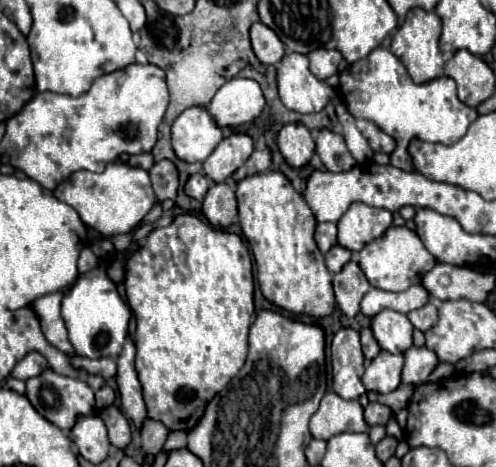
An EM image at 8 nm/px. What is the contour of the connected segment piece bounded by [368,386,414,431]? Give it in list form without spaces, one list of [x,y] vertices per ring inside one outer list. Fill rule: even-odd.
[[[400,386],[398,390],[394,390],[390,394],[374,394],[374,392],[368,392],[368,398],[370,398],[370,402],[380,402],[380,404],[388,406],[392,410],[396,422],[400,424],[400,428],[404,431],[408,418],[408,400],[410,400],[412,390],[414,390],[414,386],[408,386],[406,390],[404,390],[404,386]]]

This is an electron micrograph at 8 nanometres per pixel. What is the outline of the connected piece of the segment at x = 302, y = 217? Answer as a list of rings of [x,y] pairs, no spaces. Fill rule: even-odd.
[[[262,172],[244,178],[236,190],[238,216],[242,232],[252,248],[258,272],[258,284],[264,298],[292,314],[326,318],[336,300],[332,292],[332,274],[314,242],[316,218],[306,200],[292,188],[282,172]]]

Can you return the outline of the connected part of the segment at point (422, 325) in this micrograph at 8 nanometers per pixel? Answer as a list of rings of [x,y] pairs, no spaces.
[[[426,304],[418,310],[412,310],[408,314],[408,320],[414,324],[414,328],[426,332],[428,328],[432,328],[438,322],[438,308],[434,304]]]

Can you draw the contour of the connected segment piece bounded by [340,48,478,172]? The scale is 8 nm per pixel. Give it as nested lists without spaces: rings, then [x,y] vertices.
[[[384,48],[372,50],[370,56],[366,56],[354,68],[350,64],[340,74],[340,90],[342,90],[342,100],[352,116],[372,120],[380,130],[386,130],[386,134],[390,134],[396,140],[390,164],[406,172],[412,170],[408,144],[414,138],[424,142],[454,144],[466,134],[470,122],[478,118],[476,108],[466,106],[458,98],[456,82],[452,78],[440,76],[424,84],[414,84],[402,62]]]

